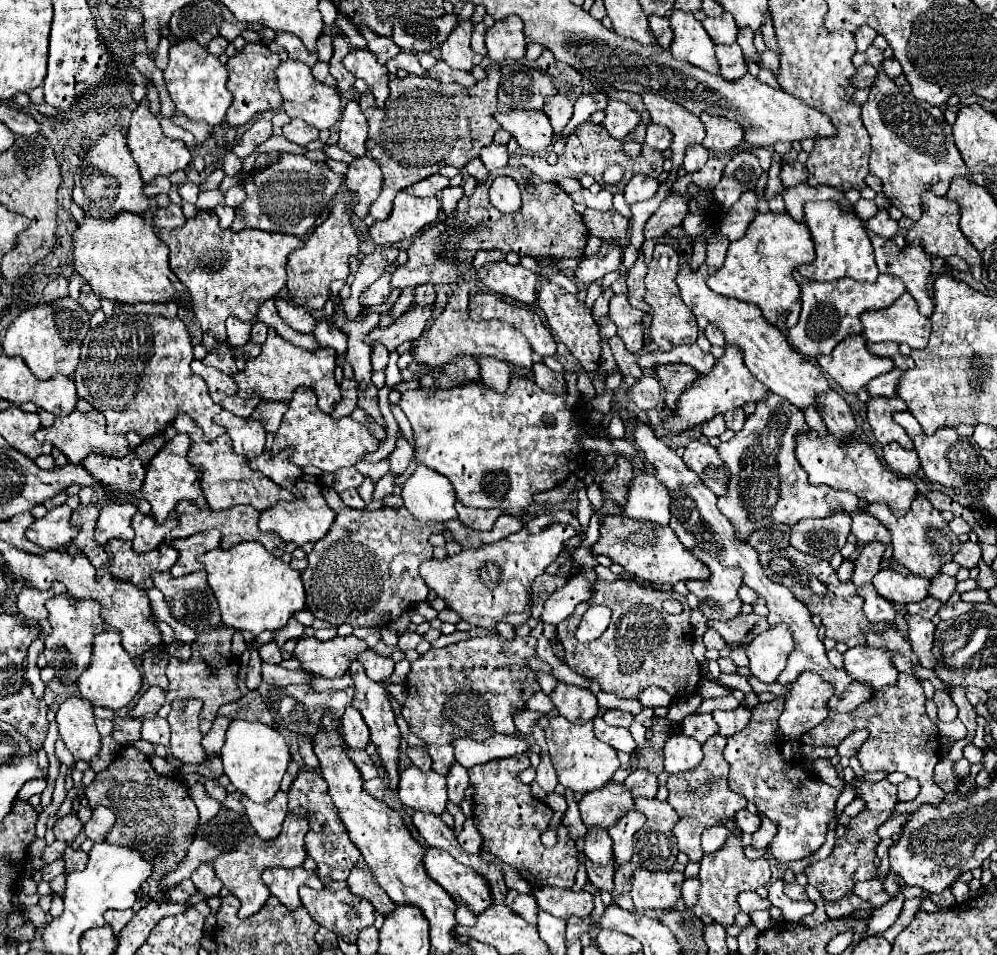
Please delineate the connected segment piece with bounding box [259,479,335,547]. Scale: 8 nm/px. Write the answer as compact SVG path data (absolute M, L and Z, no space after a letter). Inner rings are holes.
M301 479L297 481L296 486L301 488L301 497L295 497L293 501L279 501L275 507L263 509L259 515L259 529L263 533L275 531L281 535L283 541L293 541L295 545L301 547L307 541L315 543L321 537L325 537L325 533L329 531L329 527L335 519L335 513L327 507L319 485Z

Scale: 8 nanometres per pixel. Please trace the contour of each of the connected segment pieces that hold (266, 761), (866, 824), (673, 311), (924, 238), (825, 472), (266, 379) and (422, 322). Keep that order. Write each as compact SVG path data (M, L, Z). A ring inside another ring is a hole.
M241 719L229 723L227 739L221 749L221 761L225 767L225 775L237 787L237 791L247 795L249 799L257 803L269 801L279 791L279 783L287 771L289 759L291 759L291 753L285 737L271 725L251 723Z
M887 779L877 783L863 781L863 783L857 783L857 789L859 789L859 797L867 803L867 807L851 819L847 833L841 839L837 839L833 853L825 861L817 861L805 869L809 877L809 885L817 887L825 901L837 901L849 895L855 883L875 877L873 859L875 859L875 847L881 841L876 832L879 825L887 821L887 817L893 813L893 807L897 805L897 787L889 783Z
M657 243L655 251L653 251L653 259L649 263L649 271L645 275L645 287L647 287L645 301L653 309L649 337L661 351L671 351L677 345L691 345L698 338L697 319L691 313L691 309L681 301L679 289L675 285L677 271L679 271L679 255L677 255L675 247L669 243Z
M931 191L923 193L923 215L921 219L913 225L913 229L905 235L907 243L913 243L915 239L919 239L923 243L923 249L931 255L931 257L943 257L947 259L949 255L959 255L963 257L969 265L981 265L981 253L967 241L967 237L963 235L961 227L959 227L959 219L961 219L961 209L959 203L947 199L947 197L939 197Z
M807 429L799 433L795 441L797 441L797 447L795 447L797 461L807 471L811 485L829 485L833 489L851 491L859 499L865 499L867 503L887 503L889 509L895 513L895 517L903 517L917 495L915 483L909 478L887 471L879 463L869 443L857 441L855 437L839 441L831 433L827 433L825 437L819 437L815 429Z
M271 327L259 357L247 361L247 367L239 371L239 395L241 397L259 395L261 399L269 399L269 401L279 401L279 399L289 401L295 387L305 385L317 393L319 409L323 413L329 413L333 411L335 403L341 399L339 385L333 379L333 369L335 369L335 349L319 347L315 351L309 351L303 347L295 347L293 343L279 337L277 331Z
M413 303L411 309L405 315L401 315L401 319L397 319L393 325L389 325L385 329L375 327L367 335L367 343L369 345L383 343L389 351L395 351L397 345L417 339L423 333L423 329L425 329L427 321L431 319L431 315L433 315L433 305L423 307L423 305Z

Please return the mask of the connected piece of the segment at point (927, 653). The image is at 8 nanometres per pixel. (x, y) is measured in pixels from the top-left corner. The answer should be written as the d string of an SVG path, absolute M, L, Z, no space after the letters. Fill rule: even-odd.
M919 615L909 617L907 623L909 623L909 641L913 645L913 653L919 657L919 665L927 669L935 669L935 657L931 653L935 625Z

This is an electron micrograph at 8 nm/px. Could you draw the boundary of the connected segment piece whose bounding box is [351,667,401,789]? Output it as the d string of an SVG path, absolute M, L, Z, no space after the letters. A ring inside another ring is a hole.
M363 667L355 669L351 673L353 681L355 681L355 697L353 697L353 707L363 715L367 727L371 729L371 741L377 745L377 751L381 755L381 761L385 765L385 769L389 771L389 777L391 777L391 785L393 789L397 787L397 779L399 779L399 769L397 769L397 751L399 751L399 741L401 741L401 733L399 733L399 727L395 723L395 713L391 709L391 703L389 703L389 693L387 689L377 683L377 681L371 681L367 677L367 673L363 673Z

